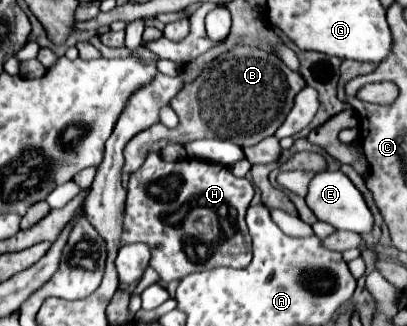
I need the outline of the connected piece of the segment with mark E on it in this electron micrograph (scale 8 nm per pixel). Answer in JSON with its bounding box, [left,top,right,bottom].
[305,171,375,233]

